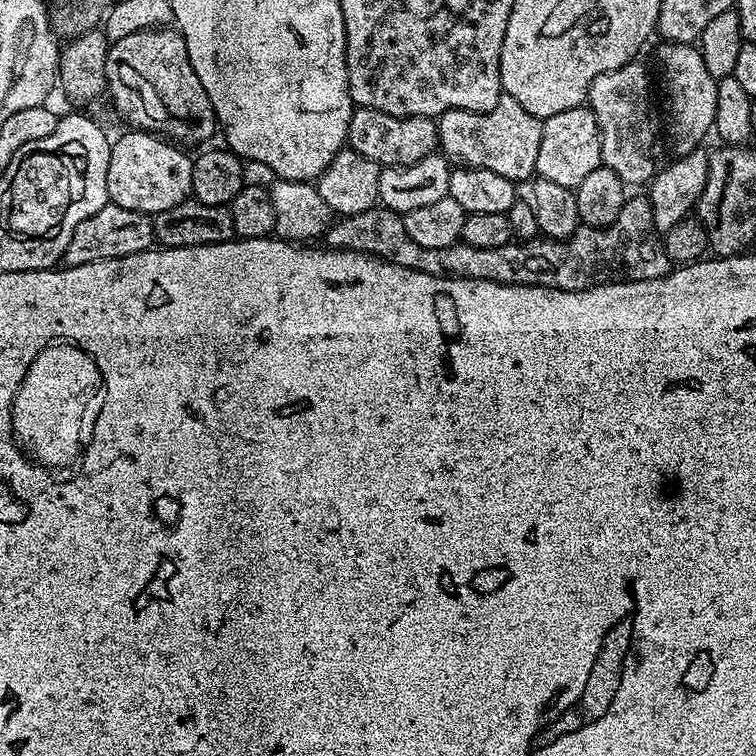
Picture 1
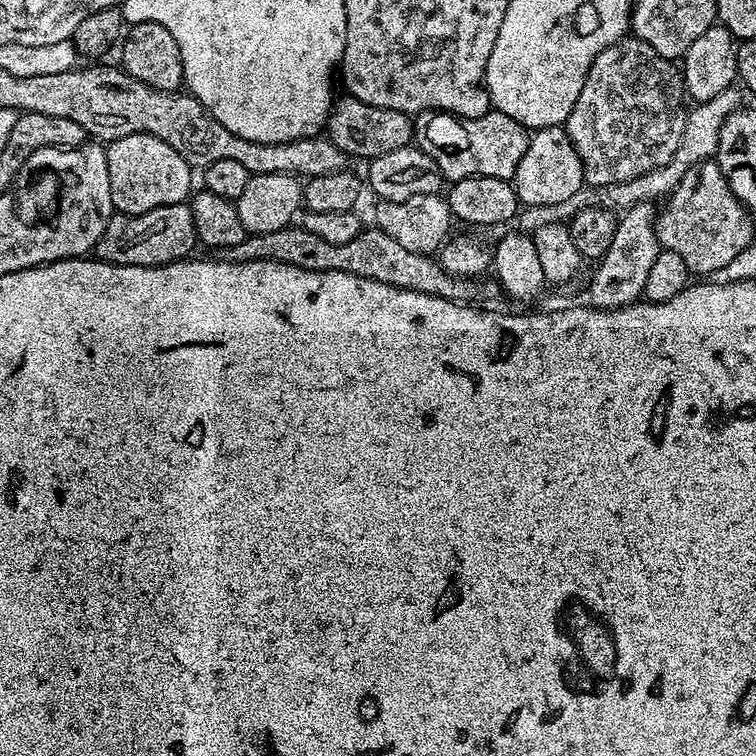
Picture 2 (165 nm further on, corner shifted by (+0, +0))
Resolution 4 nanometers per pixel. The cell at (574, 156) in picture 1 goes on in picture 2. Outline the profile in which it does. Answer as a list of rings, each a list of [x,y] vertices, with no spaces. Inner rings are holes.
[[[563,127],[538,128],[529,135],[526,154],[522,154],[522,162],[518,162],[514,183],[521,205],[533,208],[566,202],[566,198],[574,198],[574,194],[585,187],[580,155]]]

